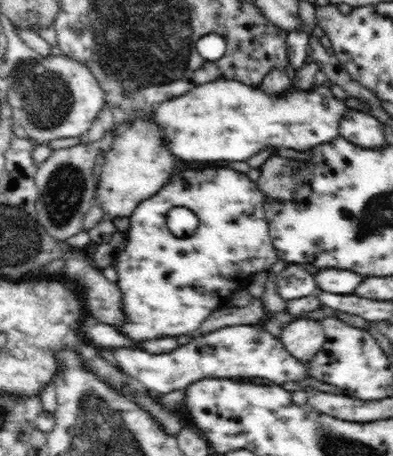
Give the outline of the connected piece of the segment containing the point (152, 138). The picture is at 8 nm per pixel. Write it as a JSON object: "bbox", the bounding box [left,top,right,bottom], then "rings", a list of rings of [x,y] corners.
{"bbox":[97,117,177,220],"rings":[[[137,117],[126,129],[119,132],[104,154],[104,164],[99,173],[97,200],[107,220],[131,216],[143,201],[159,192],[171,178],[177,158],[169,151],[165,131],[153,119]]]}

